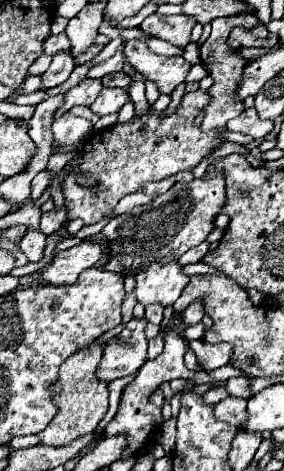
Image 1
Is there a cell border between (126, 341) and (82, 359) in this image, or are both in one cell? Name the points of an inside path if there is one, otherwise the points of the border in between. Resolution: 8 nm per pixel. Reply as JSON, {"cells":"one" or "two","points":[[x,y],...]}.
{"cells":"two","points":[[106,342],[106,346],[101,358],[101,363],[99,364],[99,369],[97,370],[97,376],[102,381],[108,383]]}

